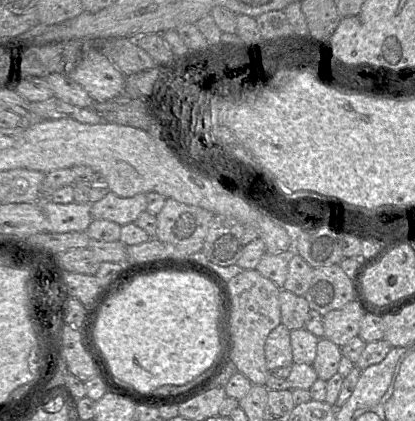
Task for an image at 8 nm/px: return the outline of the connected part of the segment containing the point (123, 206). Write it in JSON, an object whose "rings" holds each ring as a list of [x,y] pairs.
{"rings":[[[110,191],[101,200],[91,205],[91,215],[92,220],[110,220],[122,226],[133,223],[146,208],[147,200],[145,193],[122,198]]]}

